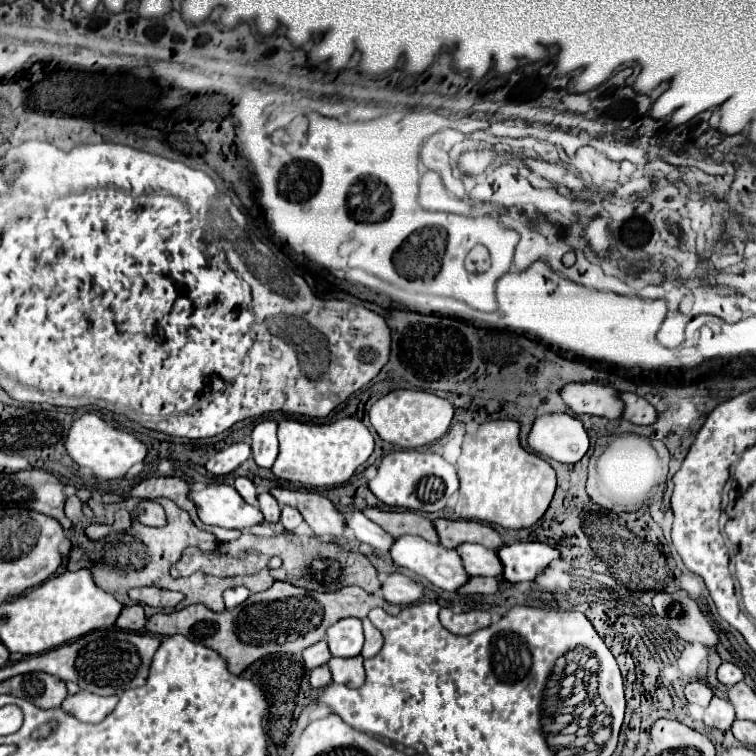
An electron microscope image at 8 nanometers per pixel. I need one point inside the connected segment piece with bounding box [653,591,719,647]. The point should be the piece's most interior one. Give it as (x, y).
(682, 614)

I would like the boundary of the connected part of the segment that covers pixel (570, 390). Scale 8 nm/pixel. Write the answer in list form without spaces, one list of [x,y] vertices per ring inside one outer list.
[[[565,383],[559,389],[561,399],[579,415],[599,415],[607,419],[619,419],[623,403],[617,399],[617,391],[609,385],[597,383]]]

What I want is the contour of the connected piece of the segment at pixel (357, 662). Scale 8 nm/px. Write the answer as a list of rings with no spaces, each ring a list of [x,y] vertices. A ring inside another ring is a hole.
[[[361,655],[351,659],[331,659],[327,665],[333,673],[335,683],[343,683],[347,687],[361,687],[365,683],[365,669]]]

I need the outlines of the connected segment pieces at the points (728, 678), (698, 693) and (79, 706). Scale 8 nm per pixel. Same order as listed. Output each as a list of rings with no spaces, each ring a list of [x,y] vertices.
[[[721,663],[721,667],[717,669],[717,679],[723,685],[731,687],[731,685],[743,681],[743,671],[737,665],[733,665],[733,663]]]
[[[695,681],[695,683],[689,683],[685,687],[685,697],[689,703],[697,703],[697,705],[709,705],[713,693],[711,693],[711,687],[705,683],[705,681]]]
[[[79,691],[77,695],[69,695],[61,707],[65,713],[73,715],[83,723],[101,723],[115,709],[117,701],[119,701],[117,695],[101,697],[87,691]]]

